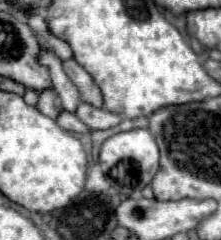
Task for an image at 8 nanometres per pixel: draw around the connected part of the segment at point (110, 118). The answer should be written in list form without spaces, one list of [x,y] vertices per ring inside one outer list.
[[[79,103],[75,115],[87,123],[91,129],[109,129],[109,127],[115,127],[117,123],[121,123],[121,115],[117,113],[111,113],[107,109],[99,109],[99,107],[93,107],[89,103]]]

